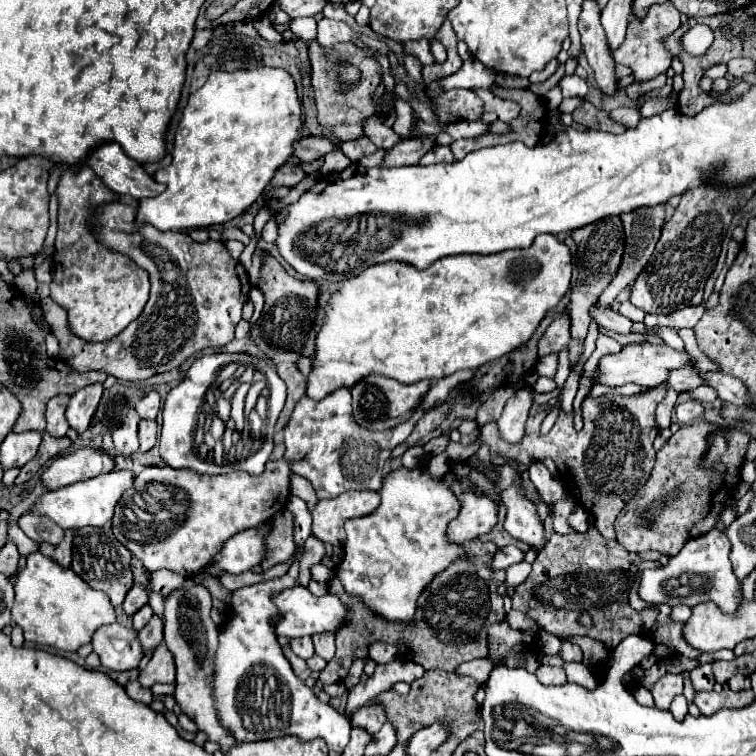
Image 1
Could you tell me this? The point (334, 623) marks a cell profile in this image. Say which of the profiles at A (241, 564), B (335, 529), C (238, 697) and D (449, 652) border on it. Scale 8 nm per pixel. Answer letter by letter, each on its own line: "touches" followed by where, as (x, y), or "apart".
A: apart
B: apart
C: touches (278, 607)
D: touches (345, 605)

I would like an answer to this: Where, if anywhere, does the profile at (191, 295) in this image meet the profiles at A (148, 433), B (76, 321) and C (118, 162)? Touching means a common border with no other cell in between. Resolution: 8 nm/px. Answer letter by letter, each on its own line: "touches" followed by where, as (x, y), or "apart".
A: apart
B: touches (122, 254)
C: touches (131, 197)

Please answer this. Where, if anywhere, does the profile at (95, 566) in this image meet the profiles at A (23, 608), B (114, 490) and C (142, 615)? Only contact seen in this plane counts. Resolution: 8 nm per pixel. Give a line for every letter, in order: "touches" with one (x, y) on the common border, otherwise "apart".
A: touches (92, 587)
B: touches (90, 526)
C: apart

